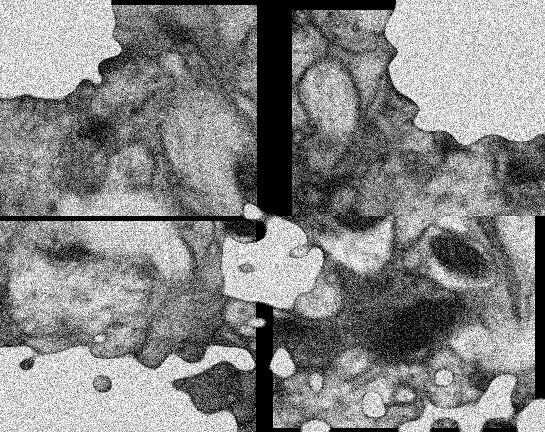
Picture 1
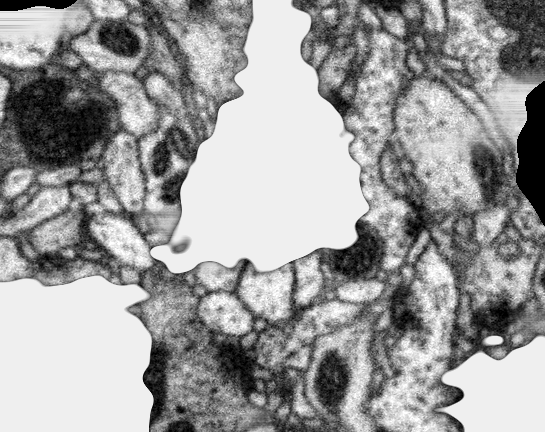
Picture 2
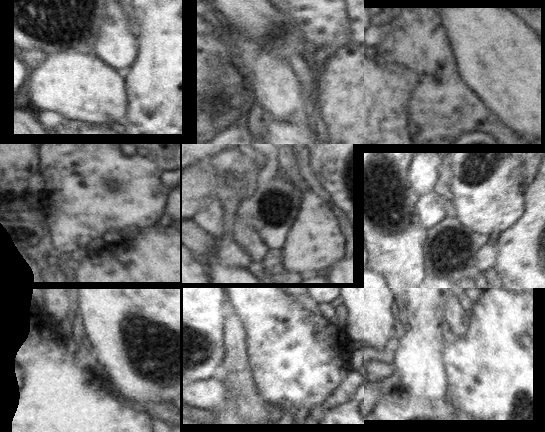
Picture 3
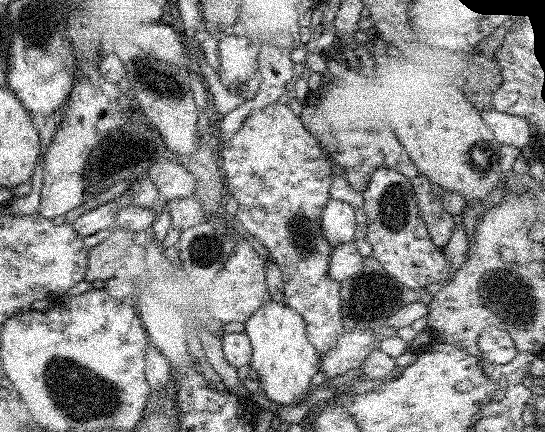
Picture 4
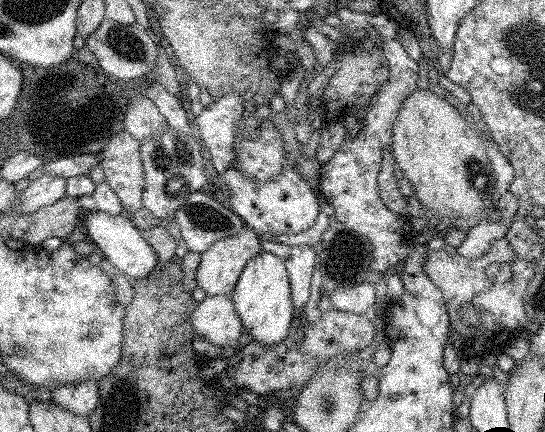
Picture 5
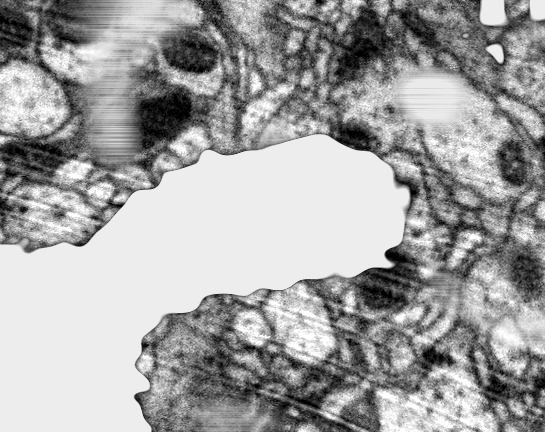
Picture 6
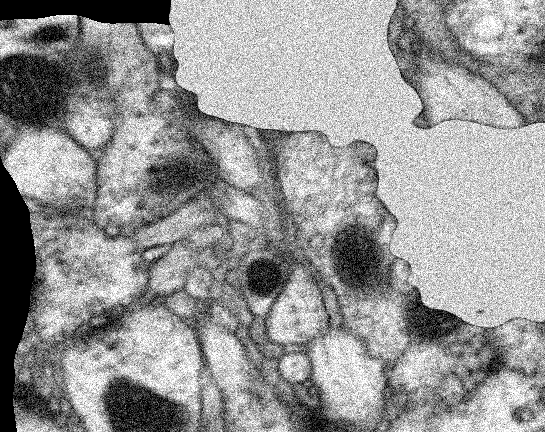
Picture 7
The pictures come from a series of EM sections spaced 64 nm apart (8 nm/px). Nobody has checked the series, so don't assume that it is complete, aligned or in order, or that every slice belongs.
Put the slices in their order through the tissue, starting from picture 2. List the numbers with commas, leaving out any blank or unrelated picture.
2, 5, 1, 6, 4, 7, 3

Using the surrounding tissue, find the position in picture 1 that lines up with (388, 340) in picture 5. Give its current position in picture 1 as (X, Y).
(443, 148)

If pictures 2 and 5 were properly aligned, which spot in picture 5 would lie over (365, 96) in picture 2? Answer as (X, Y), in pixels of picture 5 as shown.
(373, 113)

